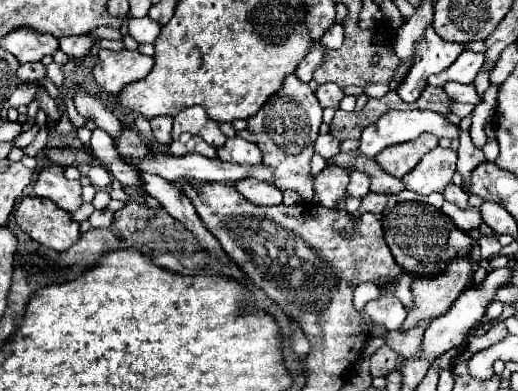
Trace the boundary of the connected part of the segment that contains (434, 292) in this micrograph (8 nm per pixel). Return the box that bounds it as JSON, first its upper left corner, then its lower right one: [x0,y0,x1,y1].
[400,256,474,330]

